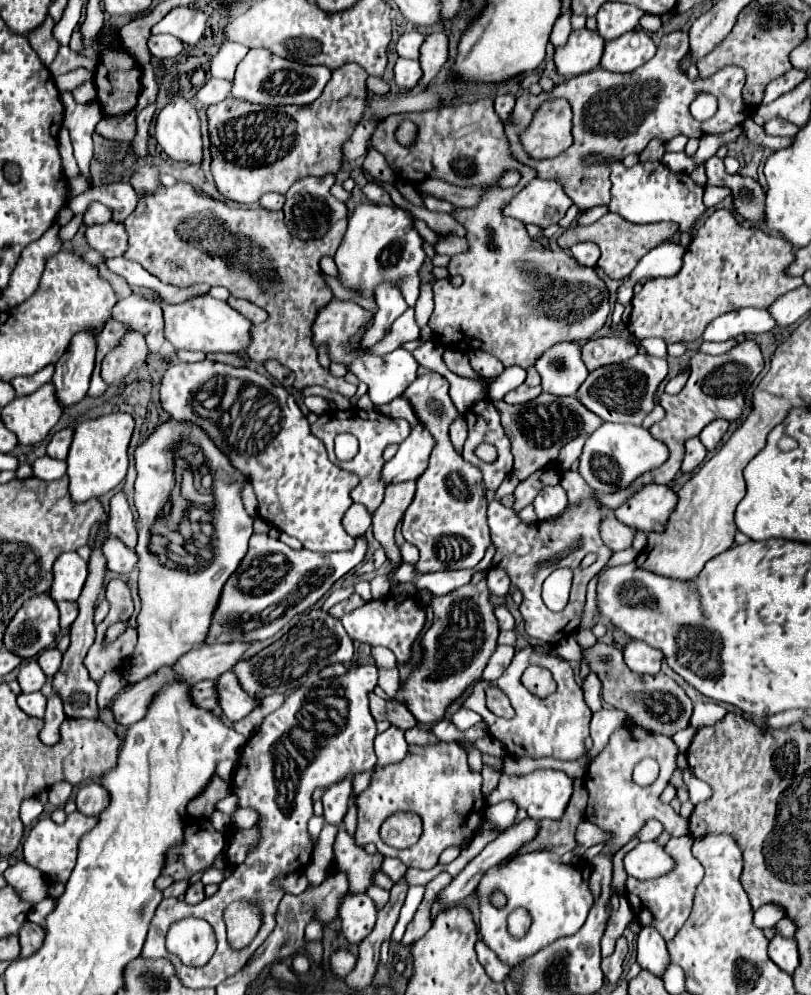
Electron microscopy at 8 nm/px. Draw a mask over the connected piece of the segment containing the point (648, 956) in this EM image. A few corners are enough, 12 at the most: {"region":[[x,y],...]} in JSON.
{"region":[[652,927],[638,933],[638,965],[662,979],[666,941]]}

